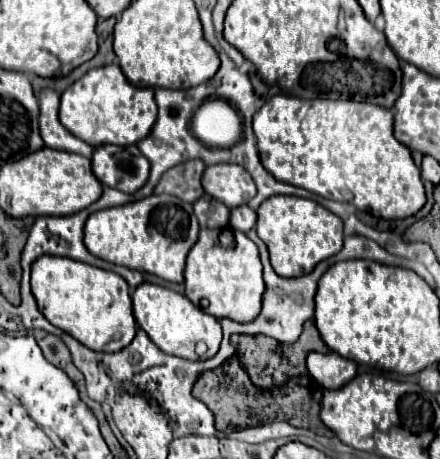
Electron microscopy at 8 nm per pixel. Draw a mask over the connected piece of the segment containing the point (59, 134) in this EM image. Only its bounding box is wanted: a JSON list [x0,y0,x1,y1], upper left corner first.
[38,88,92,156]

